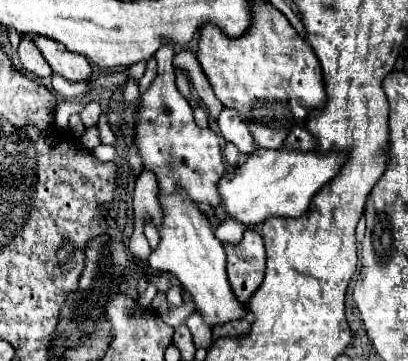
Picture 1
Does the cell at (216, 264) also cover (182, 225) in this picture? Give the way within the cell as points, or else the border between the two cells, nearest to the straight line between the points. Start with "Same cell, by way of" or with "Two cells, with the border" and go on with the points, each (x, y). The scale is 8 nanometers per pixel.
Same cell, by way of (217, 265), (215, 273), (202, 264), (188, 231)

